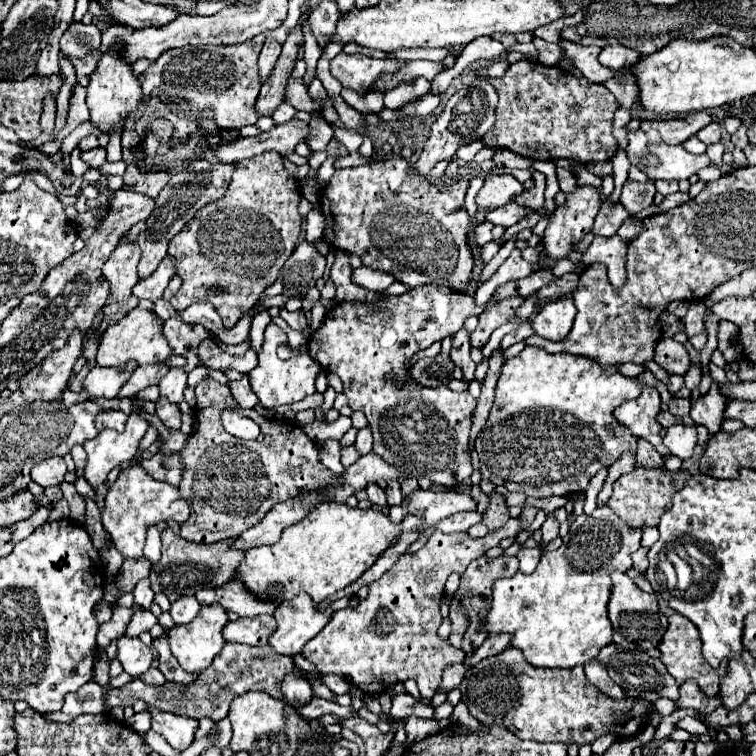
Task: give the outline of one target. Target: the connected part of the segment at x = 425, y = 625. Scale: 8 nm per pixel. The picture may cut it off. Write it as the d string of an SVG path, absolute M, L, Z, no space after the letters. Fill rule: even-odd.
M525 505L519 517L509 519L501 529L479 539L471 539L467 533L445 535L435 531L423 549L401 555L393 569L371 583L367 599L359 601L353 609L347 607L335 611L329 623L303 647L301 655L323 669L323 675L343 675L363 693L379 695L395 683L415 679L421 697L431 699L441 683L445 667L465 661L465 653L451 647L449 639L441 639L437 633L437 627L441 625L439 603L447 577L451 573L463 573L473 559L499 545L501 539L517 537L521 525L533 523L537 513L539 507Z

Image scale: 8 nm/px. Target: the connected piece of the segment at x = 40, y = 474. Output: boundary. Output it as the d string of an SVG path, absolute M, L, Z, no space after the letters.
M53 455L53 457L47 457L39 463L35 463L35 467L31 469L31 479L35 483L39 483L41 487L51 487L51 485L59 485L63 481L65 471L67 471L67 467L65 467L63 457Z

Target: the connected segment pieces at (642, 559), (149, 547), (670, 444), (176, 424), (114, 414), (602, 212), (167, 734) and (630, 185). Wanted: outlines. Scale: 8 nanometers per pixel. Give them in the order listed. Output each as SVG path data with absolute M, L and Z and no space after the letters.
M640 547L631 555L633 561L633 569L635 569L635 571L639 571L639 573L645 573L645 571L647 571L647 567L649 567L647 554L648 549L645 547Z
M149 525L147 527L147 541L145 541L143 555L151 563L157 563L157 559L161 557L161 539L159 539L159 529L155 525Z
M681 423L669 427L663 437L663 445L669 449L671 455L677 455L683 461L689 459L697 445L697 427L687 427Z
M163 397L157 401L157 415L169 429L179 429L181 427L181 411L179 411L179 407L175 403L169 403Z
M101 411L95 419L95 425L99 431L103 431L103 429L123 431L125 423L127 423L127 415L123 411Z
M605 201L595 217L595 225L593 225L591 233L601 235L601 237L613 237L627 217L629 217L629 213L619 203L613 207Z
M151 709L151 729L159 733L161 737L165 737L173 749L183 751L193 743L197 721L189 717L179 717L179 715Z
M625 181L623 185L623 193L621 193L621 205L631 213L637 215L639 211L647 209L653 205L653 199L656 193L654 182L645 181L645 183L637 183L637 181Z

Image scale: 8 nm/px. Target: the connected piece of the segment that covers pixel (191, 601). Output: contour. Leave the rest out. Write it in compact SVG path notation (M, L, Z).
M183 597L183 599L177 599L175 603L171 603L171 617L177 625L185 625L189 621L195 619L195 615L199 613L201 605L195 597Z

